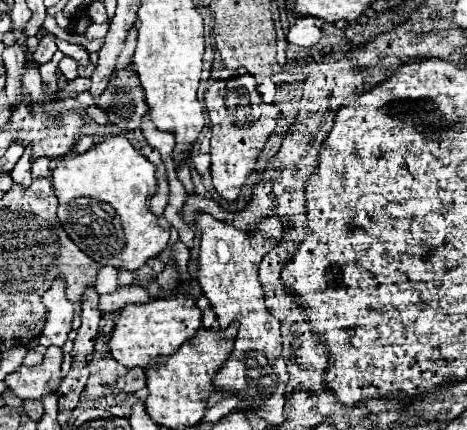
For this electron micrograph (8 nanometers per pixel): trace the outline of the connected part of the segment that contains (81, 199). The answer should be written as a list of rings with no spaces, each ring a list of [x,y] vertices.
[[[107,137],[87,153],[59,161],[51,183],[59,199],[59,223],[73,243],[99,265],[135,271],[167,247],[169,231],[159,227],[149,209],[149,201],[157,193],[155,165],[127,137]]]

